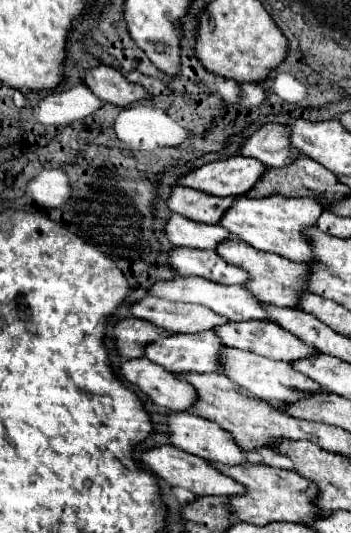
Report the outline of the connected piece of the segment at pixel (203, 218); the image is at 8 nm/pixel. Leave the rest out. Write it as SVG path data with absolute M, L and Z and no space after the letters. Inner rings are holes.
M173 185L167 197L167 207L173 213L201 223L219 223L221 215L231 207L231 203L231 197L213 197L183 185Z

